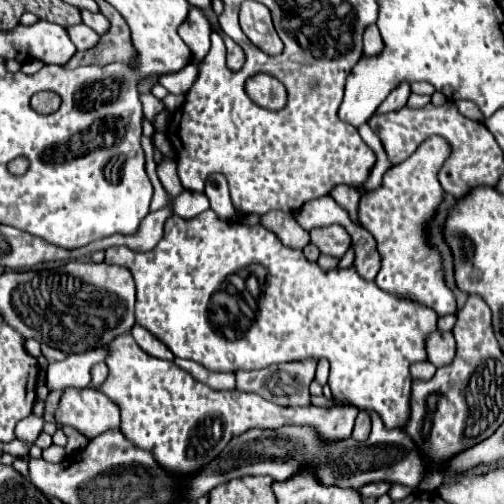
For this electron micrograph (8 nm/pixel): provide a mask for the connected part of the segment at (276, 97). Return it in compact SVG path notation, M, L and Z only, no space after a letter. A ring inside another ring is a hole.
M255 74L245 82L245 92L247 96L261 108L267 110L279 110L283 108L287 94L283 84L267 74Z

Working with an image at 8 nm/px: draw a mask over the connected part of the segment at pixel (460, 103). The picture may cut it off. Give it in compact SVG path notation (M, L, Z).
M458 100L455 102L459 112L463 114L465 117L482 122L485 120L484 116L482 115L481 111L479 108L471 101L466 101L466 100Z

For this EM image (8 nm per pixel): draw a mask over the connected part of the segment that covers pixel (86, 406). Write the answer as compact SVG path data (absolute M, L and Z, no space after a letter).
M65 388L55 420L61 426L73 426L87 438L99 436L105 430L119 428L119 408L93 388Z

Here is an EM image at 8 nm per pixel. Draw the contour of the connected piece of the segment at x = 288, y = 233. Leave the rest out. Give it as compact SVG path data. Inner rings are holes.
M270 211L260 217L259 223L275 232L285 246L303 248L305 244L310 243L309 232L299 226L299 222L295 220L295 216L291 212Z

